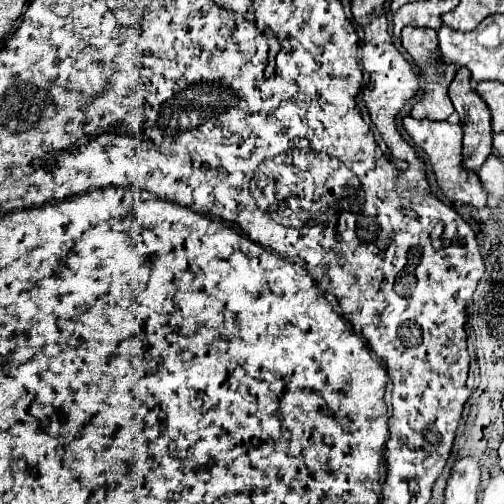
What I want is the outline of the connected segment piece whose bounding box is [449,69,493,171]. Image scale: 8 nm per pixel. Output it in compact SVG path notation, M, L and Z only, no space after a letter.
M459 69L451 87L449 97L455 111L459 113L463 127L463 161L461 165L469 171L479 171L485 159L491 155L491 115L485 101L475 93L469 71Z

